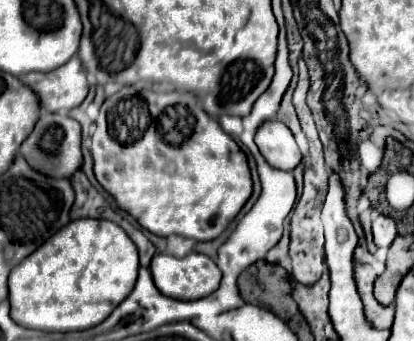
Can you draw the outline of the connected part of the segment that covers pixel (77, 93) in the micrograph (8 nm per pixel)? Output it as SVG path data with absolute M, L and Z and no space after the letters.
M74 55L64 67L50 73L26 73L20 81L36 91L42 111L58 113L78 107L88 95L88 81L82 69L82 61Z

